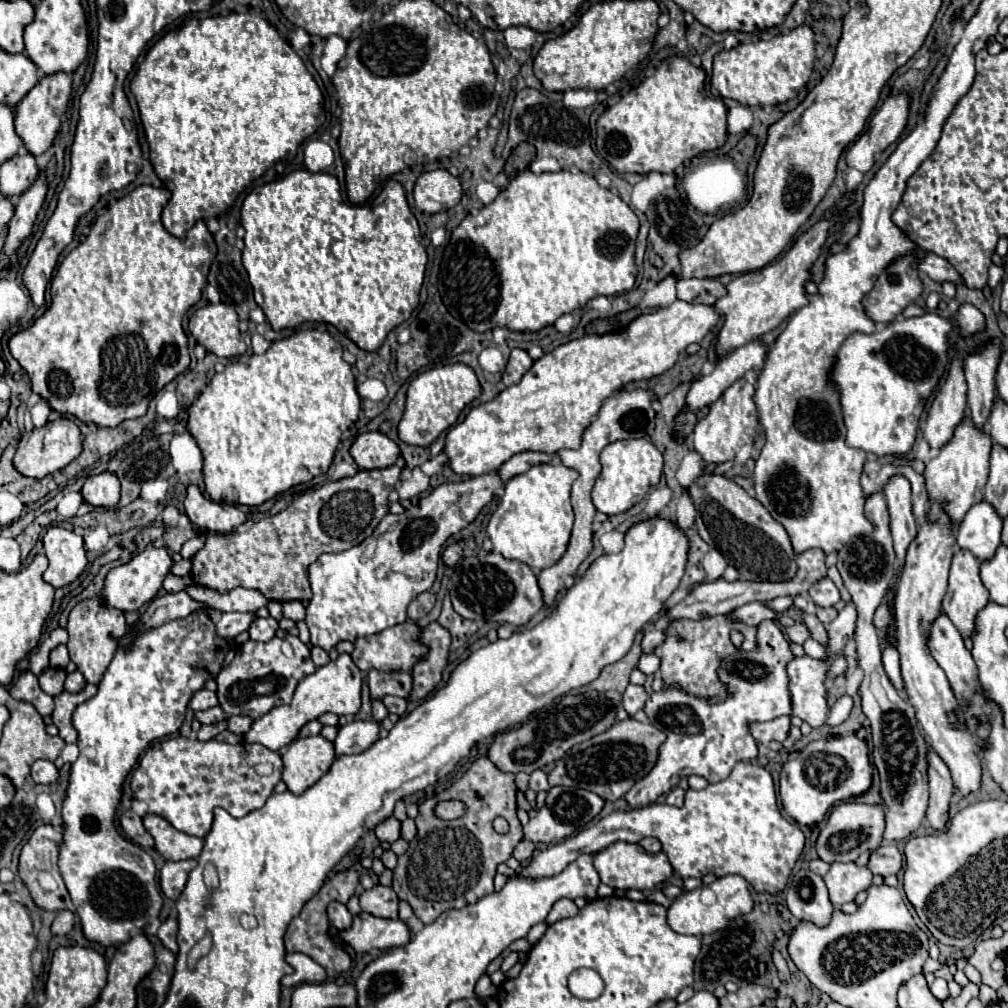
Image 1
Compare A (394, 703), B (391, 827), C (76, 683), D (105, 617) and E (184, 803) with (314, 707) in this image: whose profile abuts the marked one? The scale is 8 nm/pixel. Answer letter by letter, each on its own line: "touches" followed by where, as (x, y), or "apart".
A: apart
B: apart
C: apart
D: apart
E: touches (261, 745)

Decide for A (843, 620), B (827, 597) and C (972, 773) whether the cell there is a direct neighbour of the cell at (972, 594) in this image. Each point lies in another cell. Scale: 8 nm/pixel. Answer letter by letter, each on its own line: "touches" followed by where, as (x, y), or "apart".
A: apart
B: apart
C: touches (948, 580)

